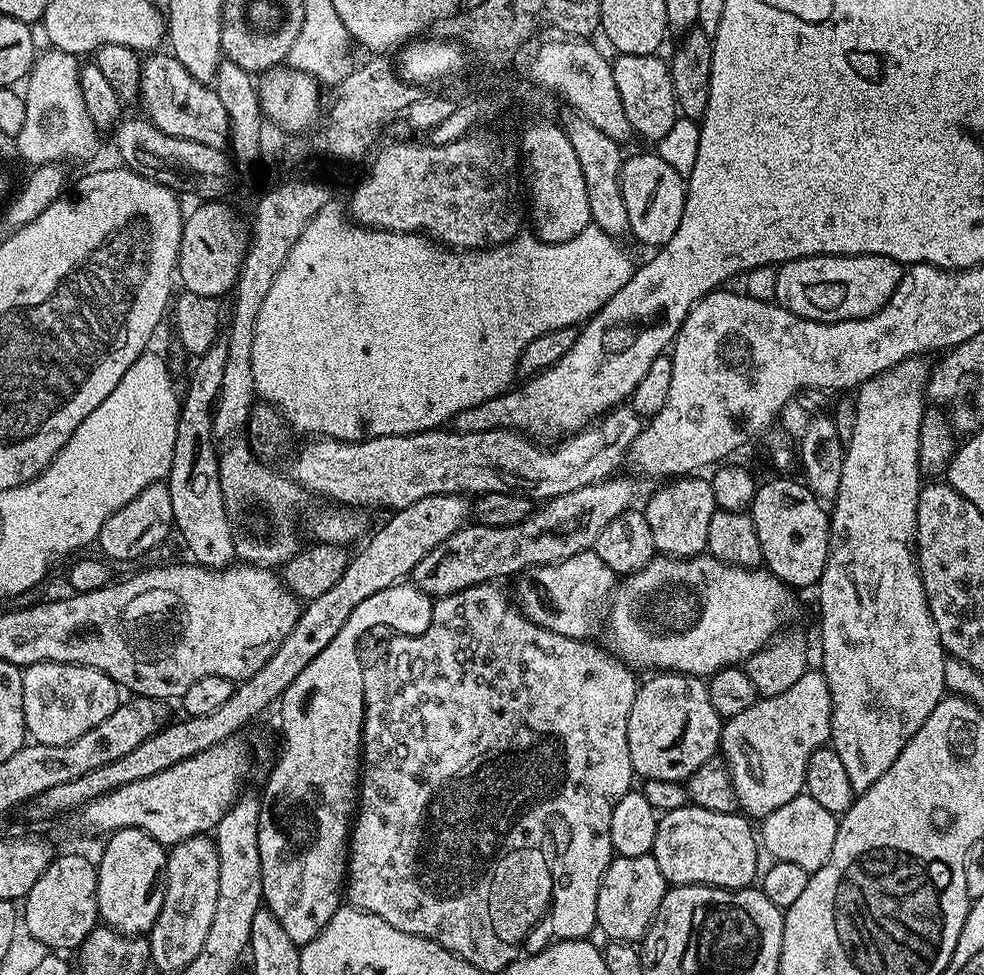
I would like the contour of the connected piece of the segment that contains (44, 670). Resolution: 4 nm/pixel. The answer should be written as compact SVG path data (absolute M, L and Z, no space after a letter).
M38 662L27 665L23 669L22 678L22 710L27 735L37 744L62 746L74 742L74 738L82 738L86 730L94 730L98 722L106 722L110 714L122 703L121 689L102 670L94 670L81 664L55 664L54 662Z

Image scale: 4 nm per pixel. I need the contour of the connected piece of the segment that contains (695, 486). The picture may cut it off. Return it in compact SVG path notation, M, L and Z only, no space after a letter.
M699 475L673 479L652 493L642 511L650 522L650 534L654 534L657 553L665 556L698 556L708 547L706 534L710 531L710 518L716 513L716 499L711 483L699 480Z

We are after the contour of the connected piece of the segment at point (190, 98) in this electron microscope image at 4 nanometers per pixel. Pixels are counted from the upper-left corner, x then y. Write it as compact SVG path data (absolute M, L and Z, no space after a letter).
M157 50L143 57L138 100L144 103L143 115L162 134L223 150L229 147L228 115L222 110L215 87L194 78L186 66L167 51Z

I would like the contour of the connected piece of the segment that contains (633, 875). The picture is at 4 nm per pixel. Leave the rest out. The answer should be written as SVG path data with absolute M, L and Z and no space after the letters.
M613 855L610 866L602 878L602 886L598 890L597 929L601 933L604 931L609 941L643 940L645 932L656 917L658 906L662 906L662 898L669 887L662 870L658 870L658 862L654 862L652 855L638 858Z

